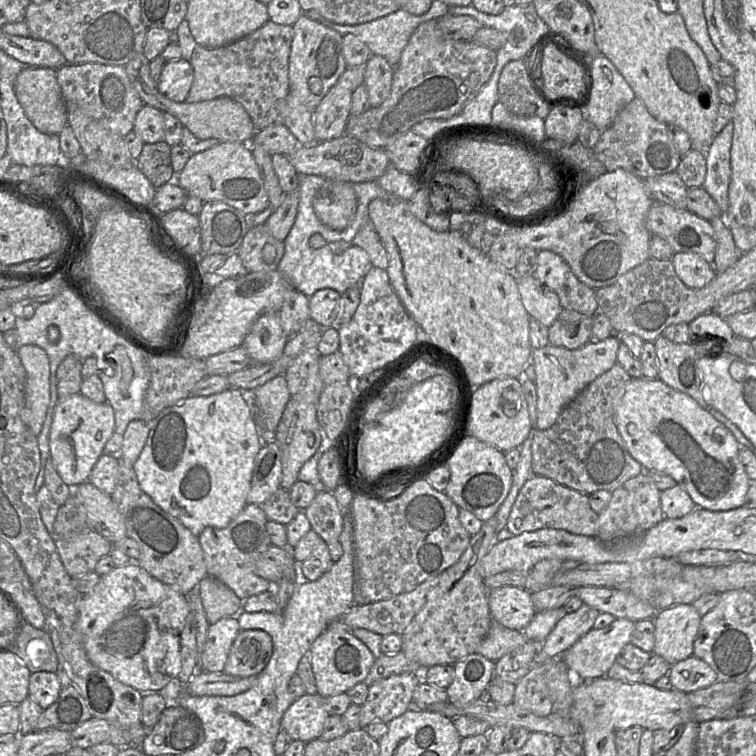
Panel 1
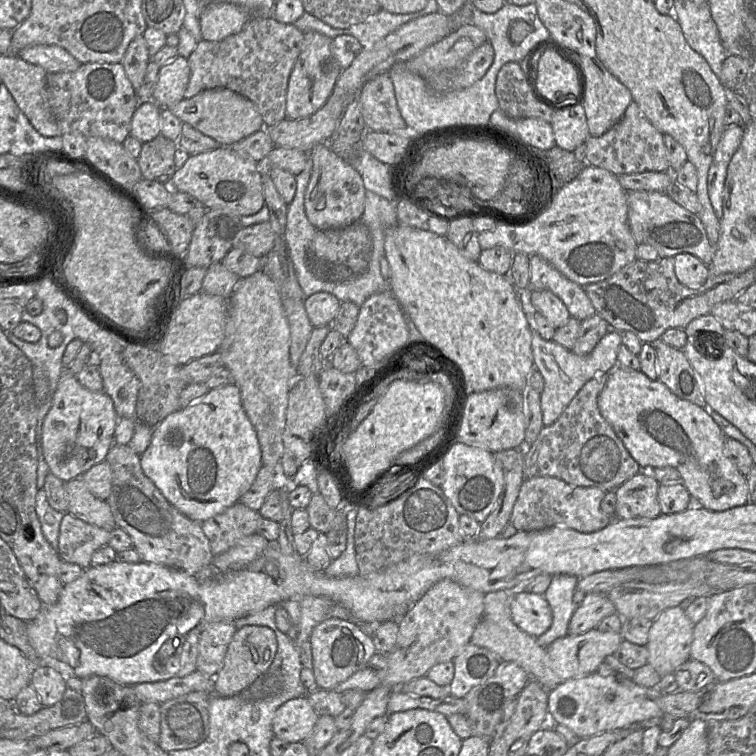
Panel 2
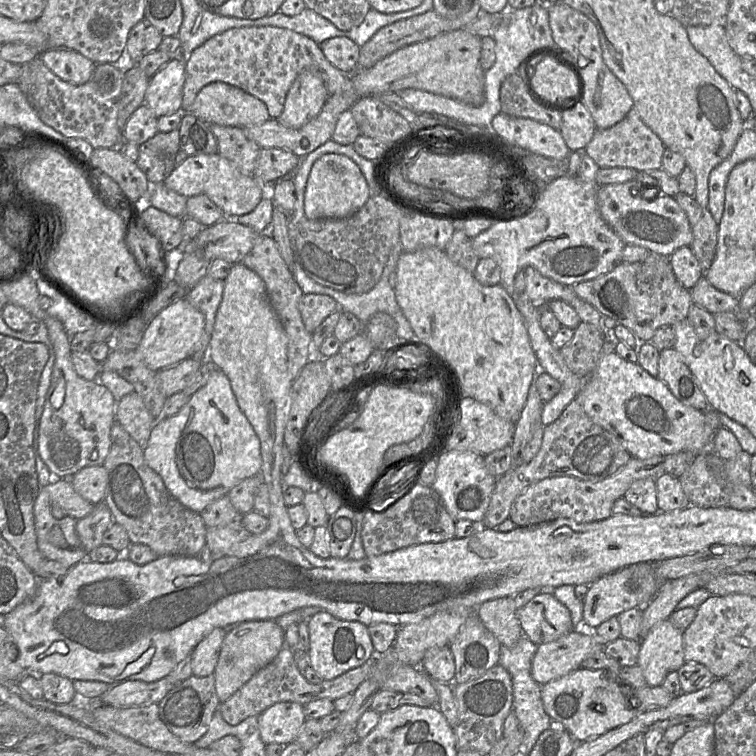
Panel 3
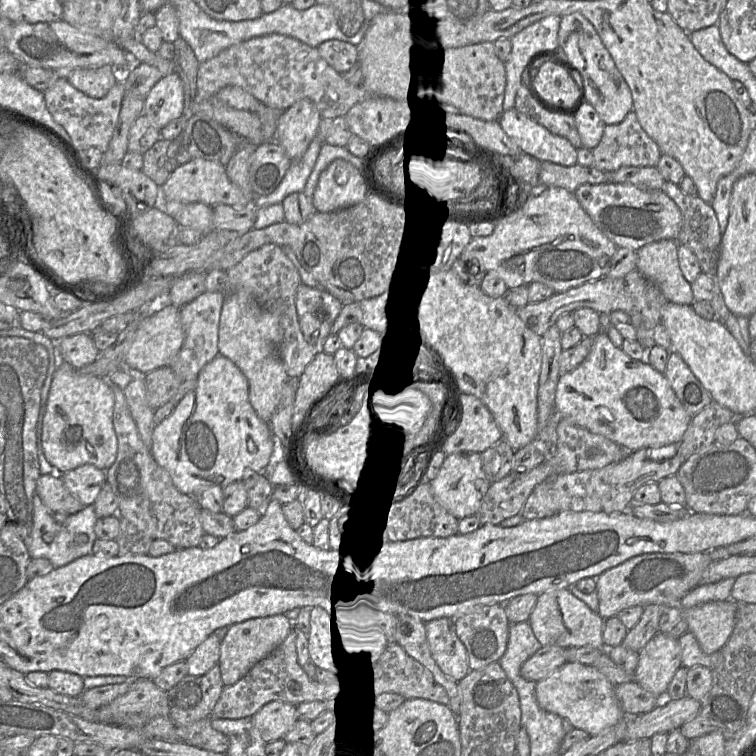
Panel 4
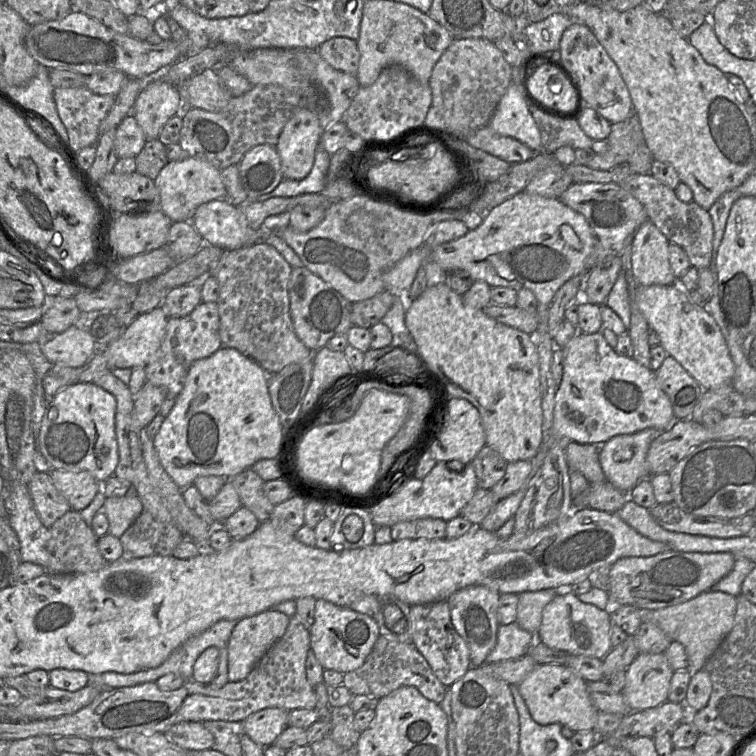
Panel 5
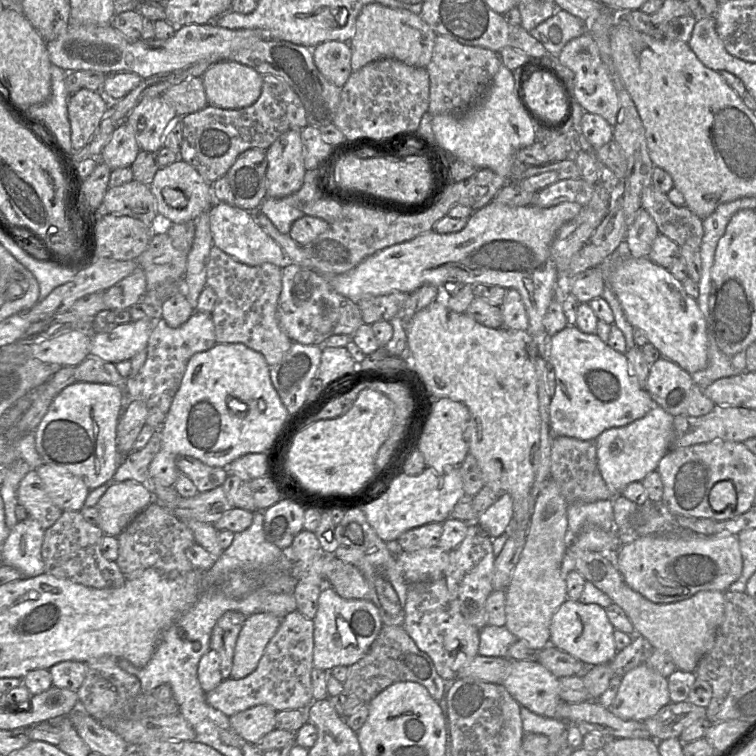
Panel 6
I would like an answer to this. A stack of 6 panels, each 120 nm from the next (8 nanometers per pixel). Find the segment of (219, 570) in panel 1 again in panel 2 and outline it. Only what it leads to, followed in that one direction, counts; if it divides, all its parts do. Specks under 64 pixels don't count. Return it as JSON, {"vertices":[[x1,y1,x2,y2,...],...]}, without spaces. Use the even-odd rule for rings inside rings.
{"vertices":[[241,502,227,508,201,523,209,540,213,556,219,555,234,546,243,538,257,533,262,516]]}

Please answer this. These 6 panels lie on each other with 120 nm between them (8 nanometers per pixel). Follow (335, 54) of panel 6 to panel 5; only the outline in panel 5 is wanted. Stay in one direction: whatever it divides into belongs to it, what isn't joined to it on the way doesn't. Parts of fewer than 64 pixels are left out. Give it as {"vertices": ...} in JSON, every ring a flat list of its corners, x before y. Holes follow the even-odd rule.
{"vertices":[[334,37,323,42,316,50,332,68,355,75,360,54,357,42,346,37]]}

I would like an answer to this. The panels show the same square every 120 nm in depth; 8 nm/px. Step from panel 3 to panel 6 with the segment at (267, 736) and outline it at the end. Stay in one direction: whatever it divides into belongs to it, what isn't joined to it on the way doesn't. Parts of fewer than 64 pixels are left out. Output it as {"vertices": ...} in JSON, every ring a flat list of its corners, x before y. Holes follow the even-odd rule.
{"vertices":[[256,705,230,716,230,725,247,742,256,744,275,729,276,712,270,706]]}

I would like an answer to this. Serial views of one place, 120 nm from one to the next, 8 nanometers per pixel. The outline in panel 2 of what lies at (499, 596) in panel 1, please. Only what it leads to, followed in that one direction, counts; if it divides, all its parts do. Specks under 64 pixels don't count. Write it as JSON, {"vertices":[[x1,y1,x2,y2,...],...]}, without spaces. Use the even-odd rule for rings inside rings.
{"vertices":[[511,591,510,612,513,622,530,636,537,638,552,624,552,611,541,594]]}

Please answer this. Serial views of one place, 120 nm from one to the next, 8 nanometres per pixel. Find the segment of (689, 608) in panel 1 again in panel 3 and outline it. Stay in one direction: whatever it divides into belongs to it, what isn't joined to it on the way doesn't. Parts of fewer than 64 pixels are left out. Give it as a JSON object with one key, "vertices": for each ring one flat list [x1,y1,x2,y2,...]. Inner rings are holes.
{"vertices":[[666,619,641,639,637,665,648,686,662,686,665,677,685,663,683,633]]}

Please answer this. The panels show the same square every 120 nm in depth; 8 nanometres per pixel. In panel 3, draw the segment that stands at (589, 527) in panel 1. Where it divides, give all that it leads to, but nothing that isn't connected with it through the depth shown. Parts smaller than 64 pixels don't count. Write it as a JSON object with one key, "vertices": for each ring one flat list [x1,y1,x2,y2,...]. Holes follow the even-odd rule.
{"vertices":[[663,456,639,460,632,457,613,475,597,482,580,480,571,476,550,477,529,486,513,502,509,518,518,527,533,526,551,522,559,518,571,519,577,523,590,523,609,518,613,503,623,498,629,486,636,480,656,479,664,473]]}

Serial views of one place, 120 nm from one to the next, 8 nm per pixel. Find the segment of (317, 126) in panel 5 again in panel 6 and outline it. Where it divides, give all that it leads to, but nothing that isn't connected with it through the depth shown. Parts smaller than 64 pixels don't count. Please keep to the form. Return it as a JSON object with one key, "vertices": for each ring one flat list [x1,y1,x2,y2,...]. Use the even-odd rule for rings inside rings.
{"vertices":[[287,130,266,150,267,197,287,197,297,192,304,183,306,168,300,130]]}

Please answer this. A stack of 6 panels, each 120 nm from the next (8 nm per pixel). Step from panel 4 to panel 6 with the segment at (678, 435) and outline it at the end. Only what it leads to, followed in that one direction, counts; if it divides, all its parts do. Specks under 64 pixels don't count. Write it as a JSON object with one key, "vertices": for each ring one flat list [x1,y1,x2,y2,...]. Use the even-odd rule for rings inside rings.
{"vertices":[[568,325,548,339,548,348,556,382,549,406,552,440,558,436,581,441,595,440,606,429,628,425,656,406,646,389,632,376,625,354,610,348,596,334,585,334,576,326]]}

